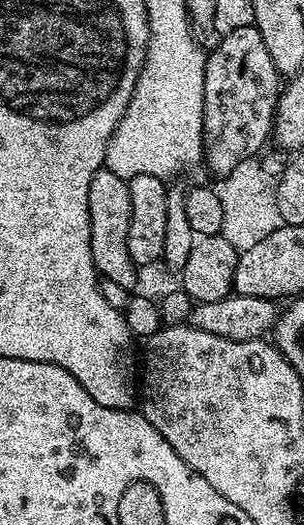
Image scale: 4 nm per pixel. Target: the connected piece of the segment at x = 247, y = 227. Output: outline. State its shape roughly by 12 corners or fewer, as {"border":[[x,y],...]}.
{"border":[[254,159],[217,186],[220,236],[239,253],[283,224],[275,178]]}

